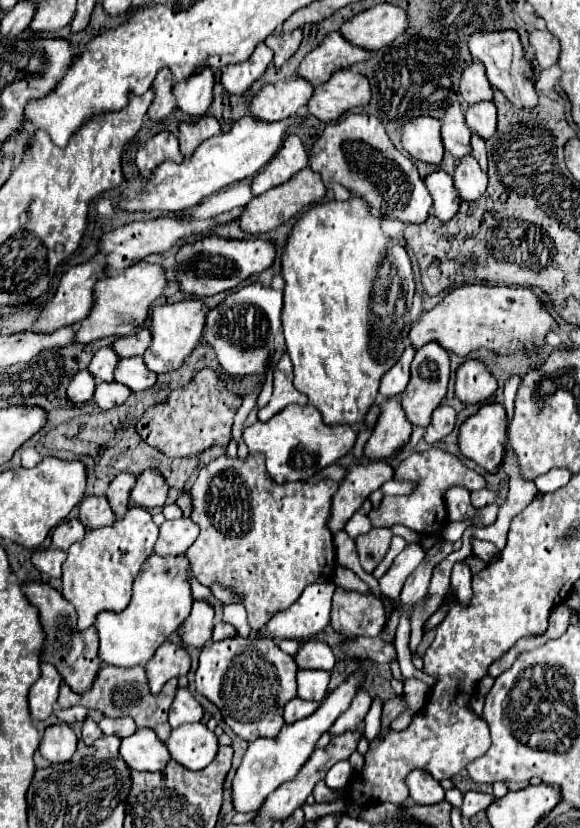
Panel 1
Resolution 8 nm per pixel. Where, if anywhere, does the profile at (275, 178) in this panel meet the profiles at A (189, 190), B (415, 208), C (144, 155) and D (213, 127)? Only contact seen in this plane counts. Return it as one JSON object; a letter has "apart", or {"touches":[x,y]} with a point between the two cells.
{"A":{"touches":[272,157]},"B":{"touches":[308,159]},"C":"apart","D":"apart"}

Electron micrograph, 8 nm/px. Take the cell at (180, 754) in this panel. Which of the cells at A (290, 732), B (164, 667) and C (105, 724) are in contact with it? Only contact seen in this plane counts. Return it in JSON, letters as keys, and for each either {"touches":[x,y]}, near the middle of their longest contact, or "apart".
{"A":"apart","B":"apart","C":"apart"}

